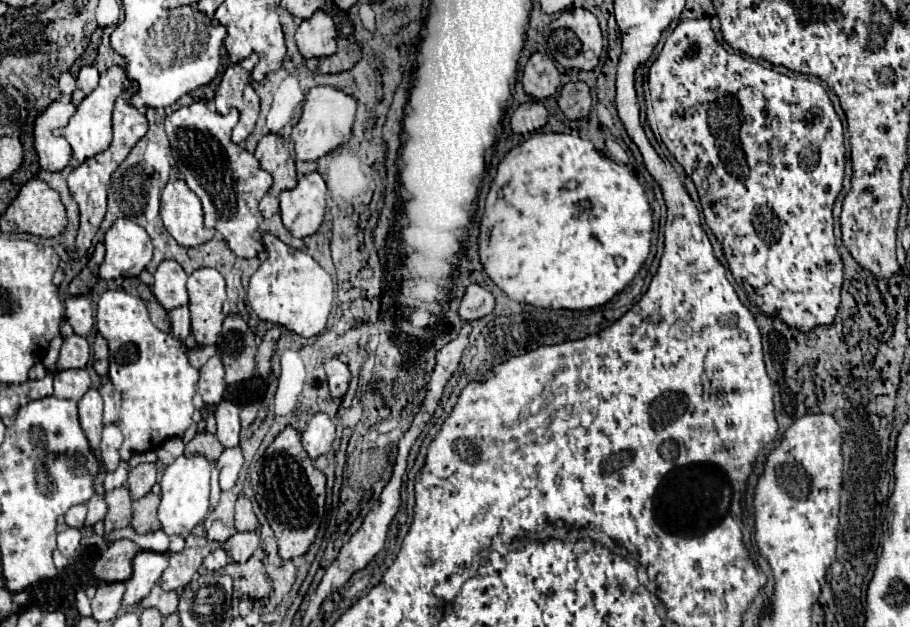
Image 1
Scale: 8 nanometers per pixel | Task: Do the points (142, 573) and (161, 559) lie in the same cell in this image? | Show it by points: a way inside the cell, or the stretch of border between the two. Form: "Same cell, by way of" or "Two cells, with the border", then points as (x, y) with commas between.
Same cell, by way of (150, 565)

